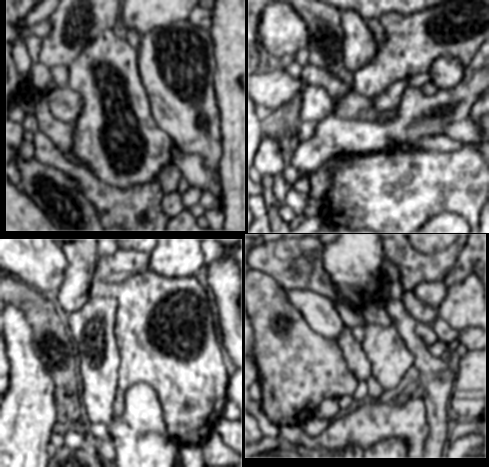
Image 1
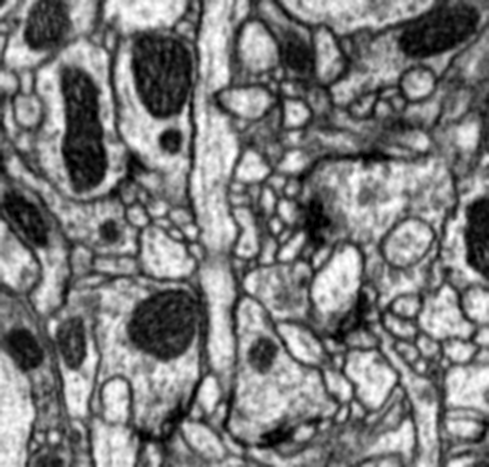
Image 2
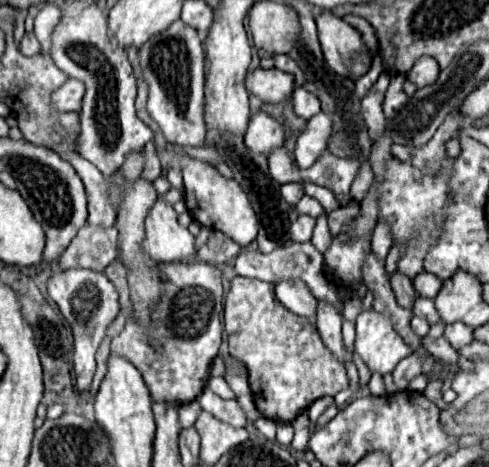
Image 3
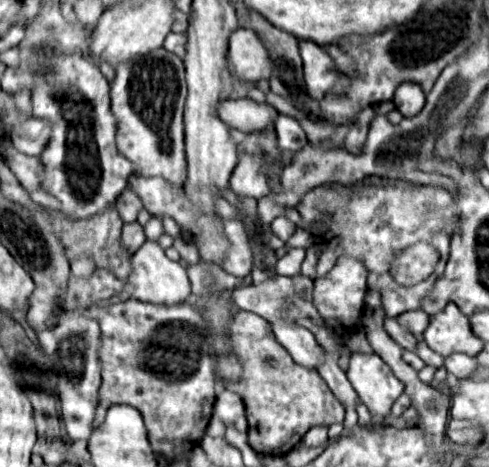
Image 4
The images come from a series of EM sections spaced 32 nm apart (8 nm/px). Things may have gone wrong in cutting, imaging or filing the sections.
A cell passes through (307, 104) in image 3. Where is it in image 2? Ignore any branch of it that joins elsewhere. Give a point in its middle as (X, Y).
(295, 112)

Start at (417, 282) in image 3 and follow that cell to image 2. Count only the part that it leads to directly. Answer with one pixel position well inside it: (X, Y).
(407, 307)

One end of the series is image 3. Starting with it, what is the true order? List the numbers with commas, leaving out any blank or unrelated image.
3, 4, 1, 2

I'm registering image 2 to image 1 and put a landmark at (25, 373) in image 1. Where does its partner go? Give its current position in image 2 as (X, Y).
(2, 370)

